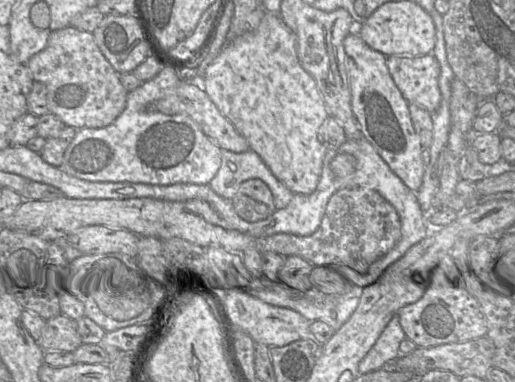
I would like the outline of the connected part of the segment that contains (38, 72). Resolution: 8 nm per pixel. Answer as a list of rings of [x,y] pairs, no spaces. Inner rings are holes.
[[[72,26],[50,33],[46,47],[33,55],[26,66],[35,82],[46,87],[50,113],[76,129],[103,128],[124,110],[128,92],[97,46],[91,32]]]

